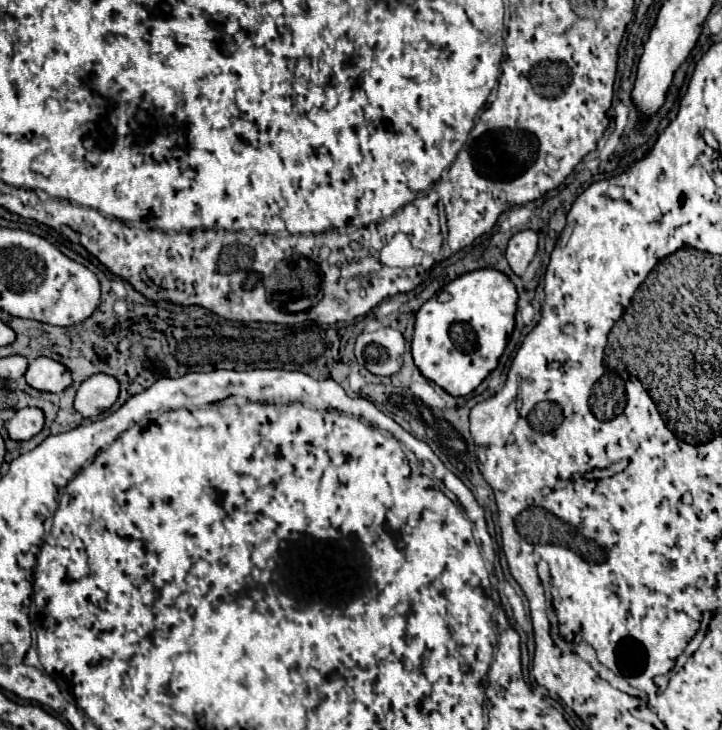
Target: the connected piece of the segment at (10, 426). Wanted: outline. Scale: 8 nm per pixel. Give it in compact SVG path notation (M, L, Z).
M24 407L6 423L6 431L14 441L28 441L44 427L44 415L36 407Z

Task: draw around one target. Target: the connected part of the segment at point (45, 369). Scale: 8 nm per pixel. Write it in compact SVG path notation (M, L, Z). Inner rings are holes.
M38 357L30 361L24 379L30 387L50 393L60 393L72 383L68 369L50 357Z

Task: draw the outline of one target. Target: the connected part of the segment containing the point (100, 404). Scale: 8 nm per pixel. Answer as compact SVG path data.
M98 373L90 379L86 379L76 393L74 399L74 409L84 417L84 419L94 419L100 413L108 411L116 399L118 399L118 381L110 375Z

